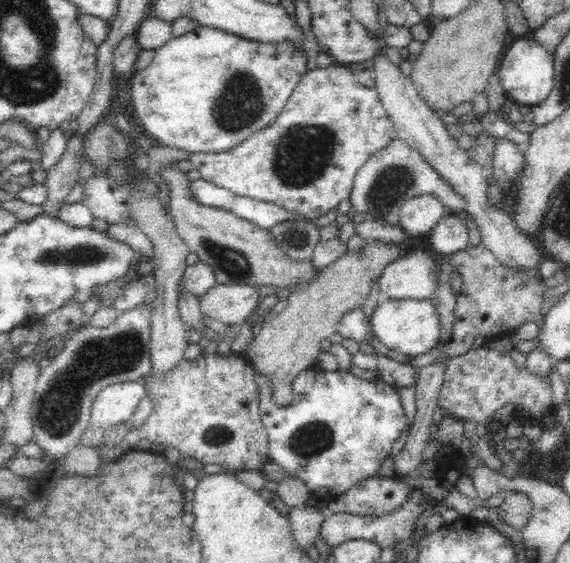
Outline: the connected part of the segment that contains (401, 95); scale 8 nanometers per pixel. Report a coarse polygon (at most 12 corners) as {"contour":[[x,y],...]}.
{"contour":[[384,52],[375,88],[398,137],[465,201],[481,243],[505,266],[536,268],[537,246],[490,178]]}

